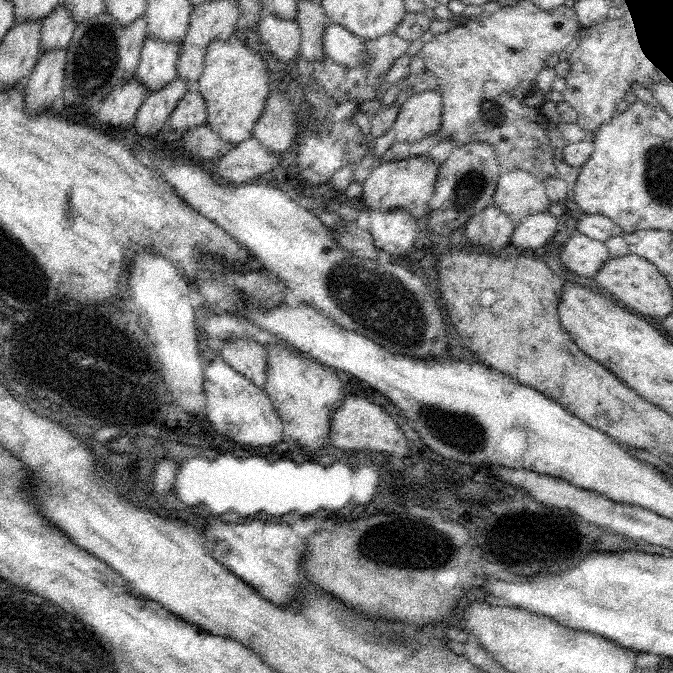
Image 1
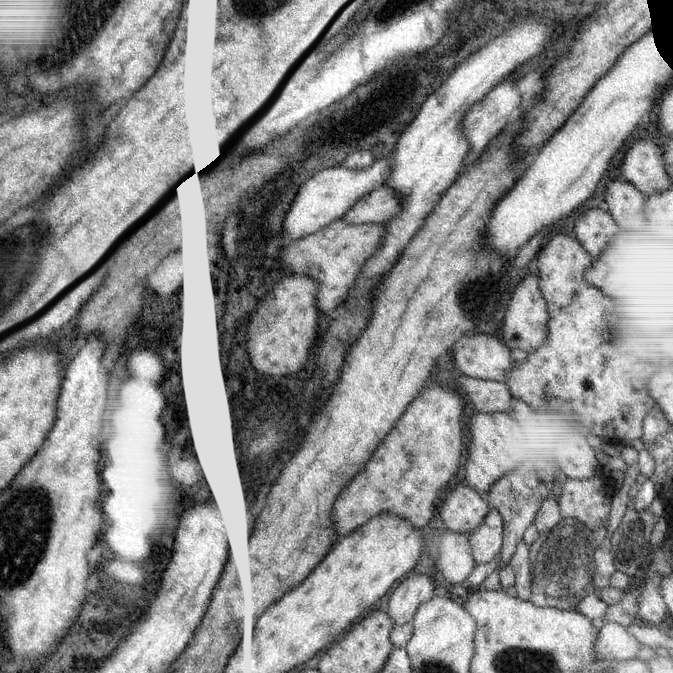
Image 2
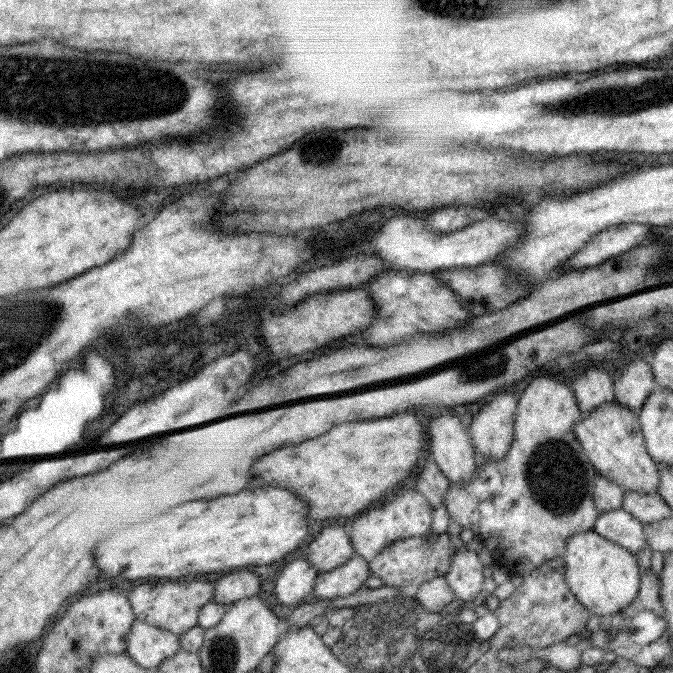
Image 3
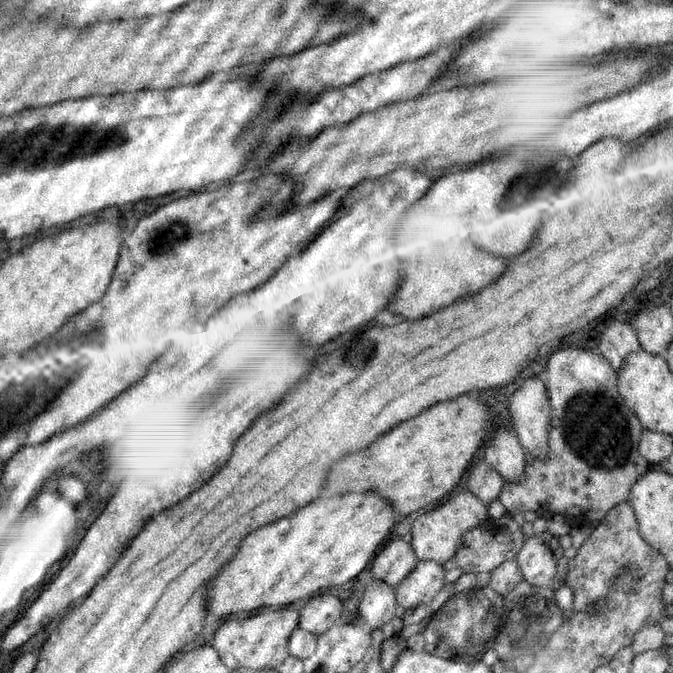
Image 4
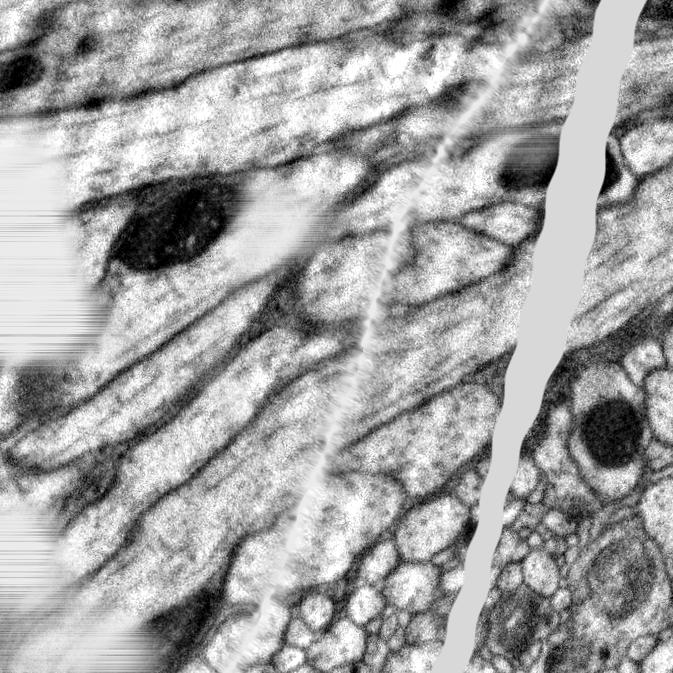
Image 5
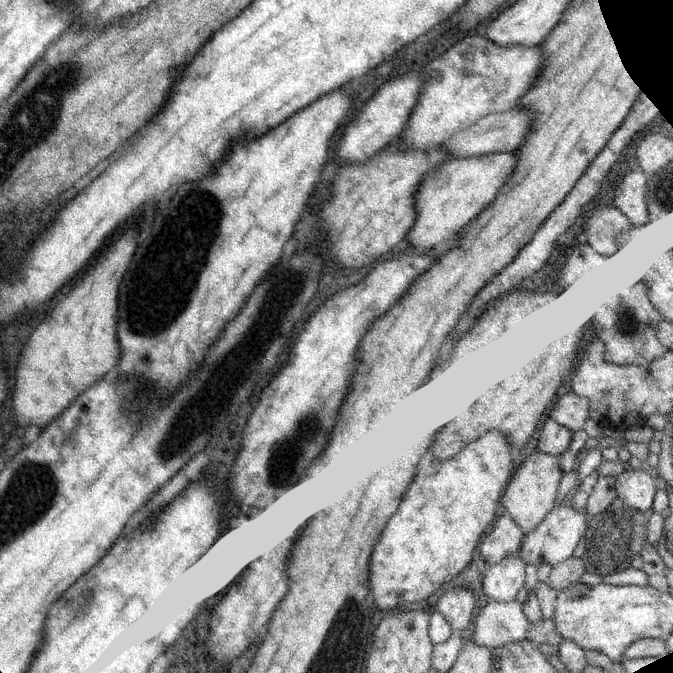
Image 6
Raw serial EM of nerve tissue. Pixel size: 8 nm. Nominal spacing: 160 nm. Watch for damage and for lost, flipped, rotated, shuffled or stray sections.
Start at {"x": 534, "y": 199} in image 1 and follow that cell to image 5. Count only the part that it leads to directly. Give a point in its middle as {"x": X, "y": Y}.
{"x": 413, "y": 587}

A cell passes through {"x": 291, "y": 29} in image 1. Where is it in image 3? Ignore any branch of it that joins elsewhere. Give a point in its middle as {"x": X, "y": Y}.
{"x": 645, "y": 507}

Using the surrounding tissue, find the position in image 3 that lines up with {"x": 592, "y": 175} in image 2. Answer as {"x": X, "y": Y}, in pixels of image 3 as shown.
{"x": 622, "y": 329}

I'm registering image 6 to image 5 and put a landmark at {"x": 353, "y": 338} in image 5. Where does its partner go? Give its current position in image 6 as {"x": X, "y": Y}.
{"x": 358, "y": 307}

